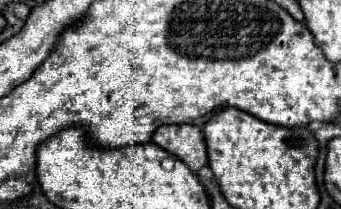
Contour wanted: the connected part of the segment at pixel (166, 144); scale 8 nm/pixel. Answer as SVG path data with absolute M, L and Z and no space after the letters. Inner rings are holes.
M164 124L156 128L152 142L180 158L192 172L198 172L208 162L202 128L196 124Z

